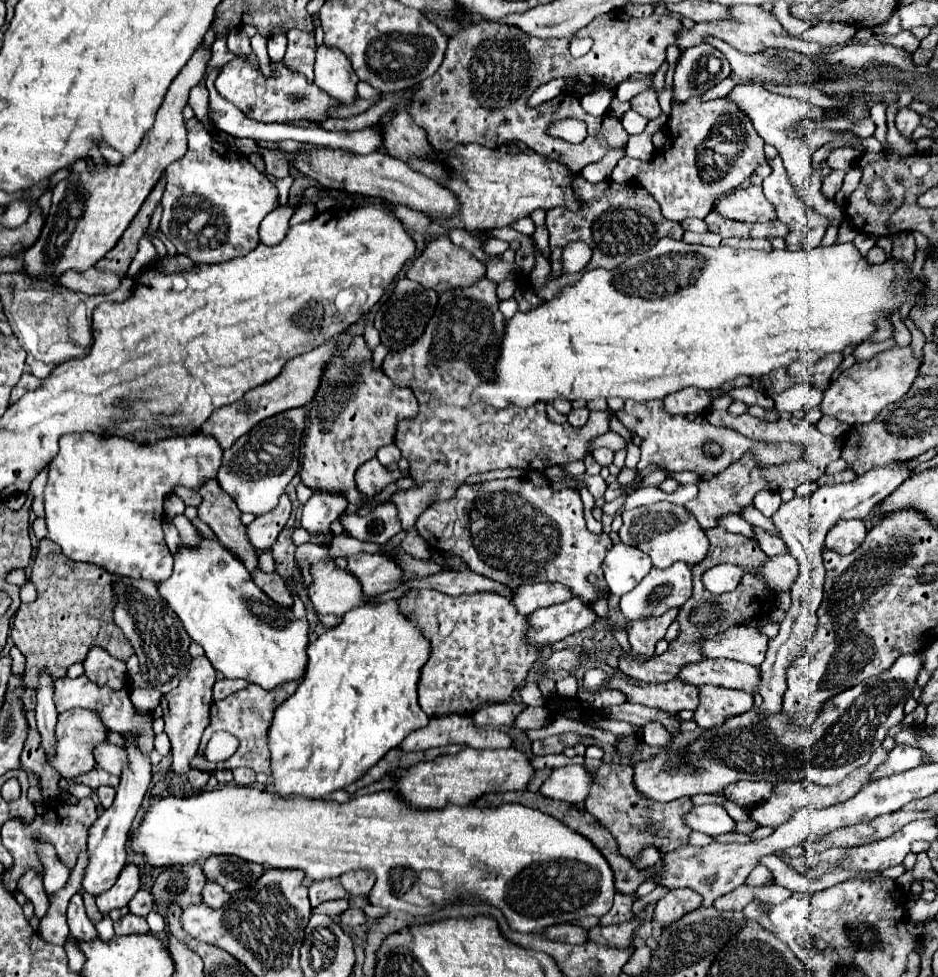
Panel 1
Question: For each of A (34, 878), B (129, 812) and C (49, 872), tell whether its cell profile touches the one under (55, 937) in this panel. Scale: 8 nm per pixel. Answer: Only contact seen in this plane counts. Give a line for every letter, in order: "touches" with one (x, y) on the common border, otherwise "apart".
A: touches (47, 907)
B: touches (83, 871)
C: touches (63, 885)

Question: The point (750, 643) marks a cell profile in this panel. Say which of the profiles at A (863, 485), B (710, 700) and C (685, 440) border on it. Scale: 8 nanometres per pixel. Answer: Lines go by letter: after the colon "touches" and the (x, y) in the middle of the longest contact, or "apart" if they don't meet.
A: touches (765, 653)
B: apart
C: apart

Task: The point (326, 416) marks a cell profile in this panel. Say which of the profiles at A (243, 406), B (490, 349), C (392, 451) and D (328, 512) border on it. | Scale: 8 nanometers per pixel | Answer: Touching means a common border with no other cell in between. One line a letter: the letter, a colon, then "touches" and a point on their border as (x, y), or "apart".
A: touches (321, 375)
B: touches (413, 394)
C: touches (382, 446)
D: touches (333, 493)

